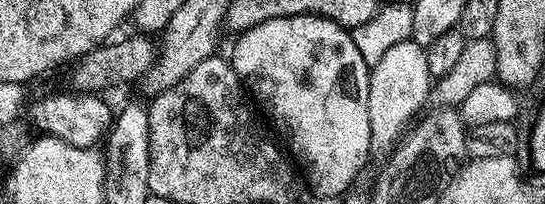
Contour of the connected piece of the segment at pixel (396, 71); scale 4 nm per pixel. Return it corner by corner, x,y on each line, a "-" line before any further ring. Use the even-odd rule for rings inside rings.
412,38
392,46
384,57
371,67
369,73
370,160
376,162
375,165
381,166
390,159
403,130
419,115
418,110
426,98
429,99
432,92
432,77
428,70
425,47

